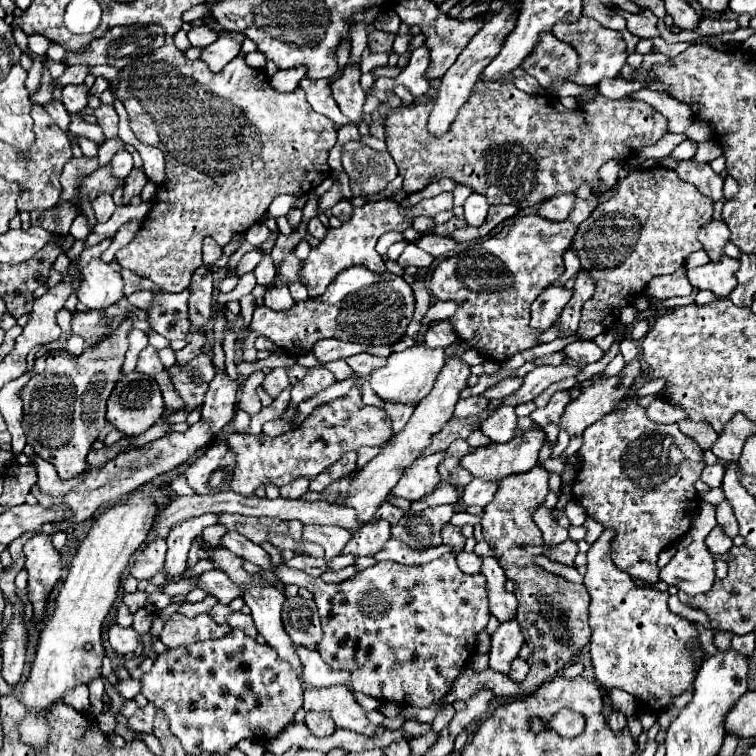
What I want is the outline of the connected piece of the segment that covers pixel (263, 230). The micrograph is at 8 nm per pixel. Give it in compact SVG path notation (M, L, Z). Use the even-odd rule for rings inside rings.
M263 222L252 225L251 229L248 229L247 233L244 234L244 239L253 245L259 245L259 243L267 241L269 237L270 230Z

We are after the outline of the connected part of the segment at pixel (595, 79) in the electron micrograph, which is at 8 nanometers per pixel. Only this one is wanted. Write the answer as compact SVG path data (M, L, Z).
M581 17L577 23L557 23L557 27L553 27L551 33L557 39L569 43L573 49L577 49L579 69L569 77L569 81L573 81L575 85L595 87L605 77L617 77L619 71L621 71L621 67L625 65L627 55L625 55L625 41L623 41L621 33L603 27L595 19Z

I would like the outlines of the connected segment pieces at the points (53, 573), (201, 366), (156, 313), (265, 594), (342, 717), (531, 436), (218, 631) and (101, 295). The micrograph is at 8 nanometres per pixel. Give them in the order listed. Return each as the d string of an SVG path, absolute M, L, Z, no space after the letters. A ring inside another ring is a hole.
M35 535L23 547L27 557L25 569L29 573L27 597L33 605L33 621L41 621L47 611L49 593L61 579L63 563L59 551L53 549L49 535Z
M201 353L195 359L191 359L189 363L185 363L183 367L173 365L171 369L169 369L171 381L177 389L177 393L185 399L187 407L189 409L199 407L203 403L203 397L205 397L205 391L209 389L211 379L215 375L215 367L213 367L211 359ZM171 369L175 369L175 371L171 373Z
M189 288L181 293L154 293L151 307L145 309L153 331L171 339L187 339L191 333L188 315Z
M251 583L247 585L243 601L251 609L255 627L263 635L267 645L271 645L281 659L287 659L293 665L295 673L301 677L299 659L281 623L281 605L285 601L283 591L279 587L261 587L261 583Z
M323 687L303 691L303 709L329 711L331 719L341 729L351 729L367 737L373 737L375 733L375 725L369 723L361 705L355 701L353 693L349 693L349 689L345 687Z
M535 423L523 431L521 437L513 437L509 443L491 443L479 447L461 459L461 465L481 479L505 479L511 473L525 473L537 465L539 449L545 443L545 431Z
M173 613L169 621L165 623L159 639L169 647L187 647L197 641L207 639L221 639L231 631L229 625L217 625L213 619L209 619L207 613L201 613L193 619L187 619L185 615Z
M93 259L81 267L81 287L77 291L79 303L83 303L87 309L105 309L117 303L121 297L123 279L113 265Z

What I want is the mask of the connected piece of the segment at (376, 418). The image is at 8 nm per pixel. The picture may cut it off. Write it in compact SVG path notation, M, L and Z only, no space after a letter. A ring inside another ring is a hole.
M353 387L345 397L337 397L331 403L323 403L315 407L315 411L295 429L279 437L261 435L239 435L233 433L227 443L235 455L235 471L231 489L239 495L253 495L257 487L265 485L285 485L297 477L315 479L321 471L333 465L347 451L355 451L359 447L381 447L393 435L393 423L387 417L385 409L369 407L361 401L359 387Z

